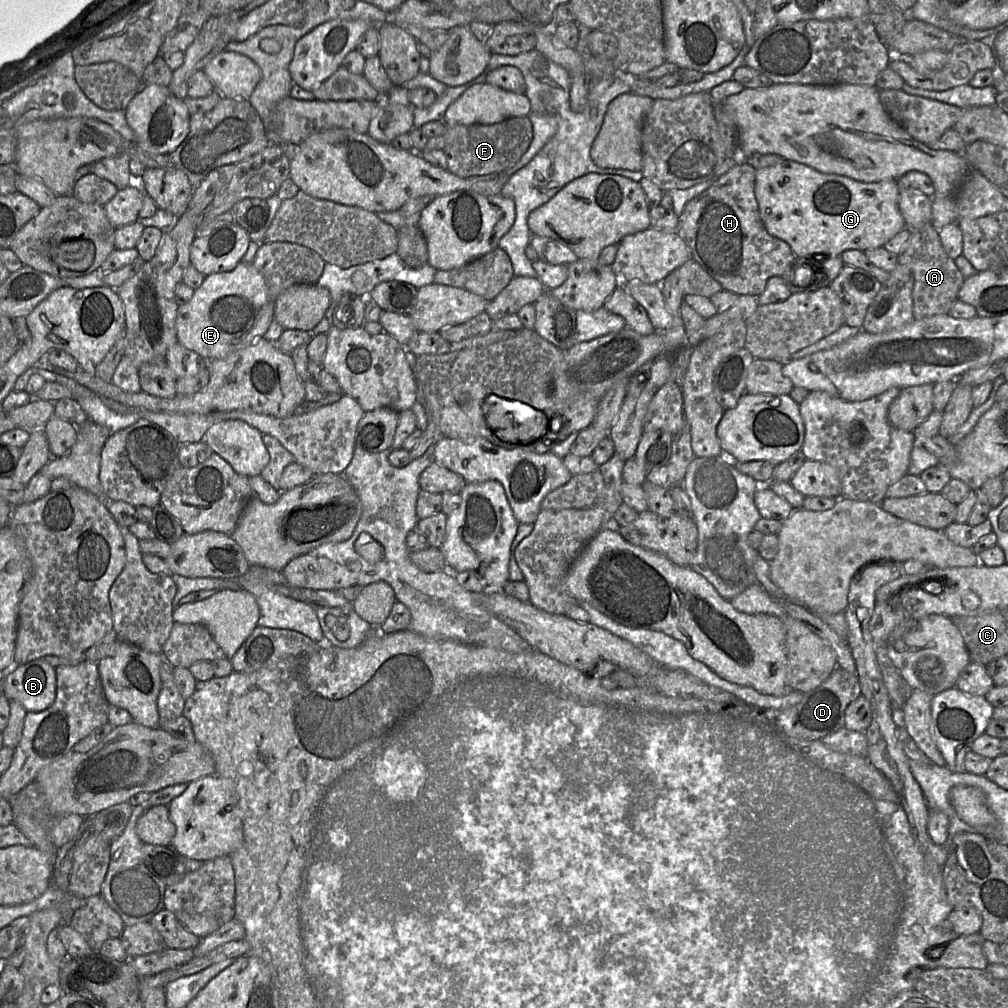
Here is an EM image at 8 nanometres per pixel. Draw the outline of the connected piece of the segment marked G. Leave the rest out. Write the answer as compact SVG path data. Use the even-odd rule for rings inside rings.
M781 160L756 170L755 197L765 229L771 236L789 244L797 260L840 256L844 251L852 249L864 252L883 247L907 227L898 207L899 187L896 180L866 183L843 175L822 173L795 161Z

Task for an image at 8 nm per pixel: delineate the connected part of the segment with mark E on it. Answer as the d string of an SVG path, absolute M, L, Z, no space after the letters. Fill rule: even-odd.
M241 261L233 270L205 277L189 302L178 306L175 329L177 341L205 361L224 358L263 338L274 320L274 303L262 274L253 264Z

